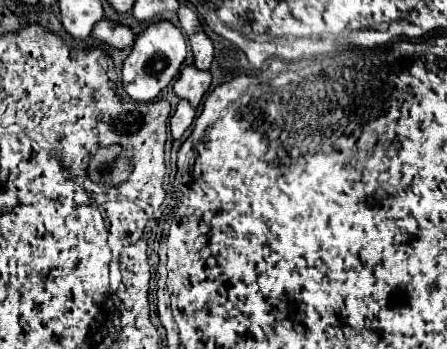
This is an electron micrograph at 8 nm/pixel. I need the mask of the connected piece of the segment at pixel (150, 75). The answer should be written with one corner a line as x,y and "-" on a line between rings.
168,21
148,25
136,39
130,55
122,67
122,87
134,101
154,101
164,87
178,75
186,59
186,41
178,27

